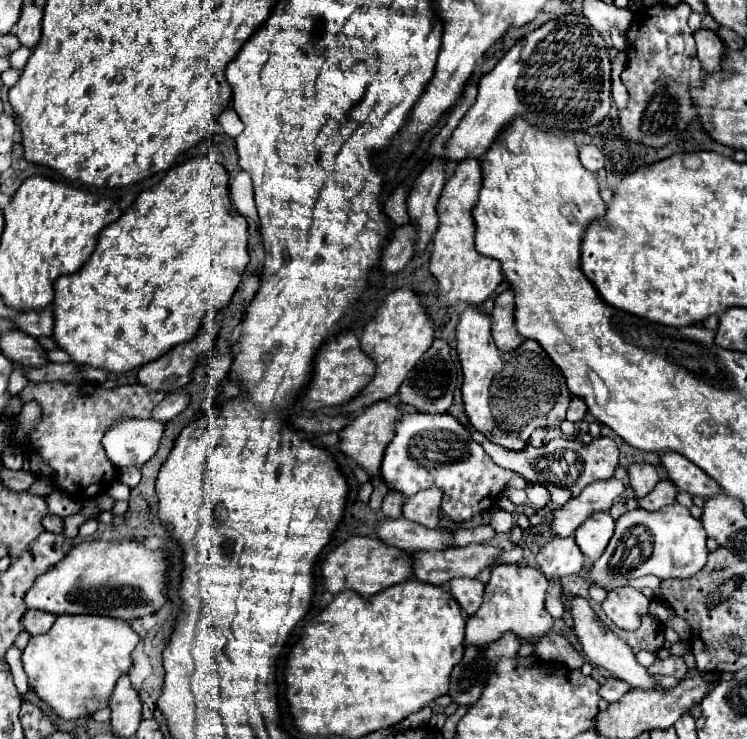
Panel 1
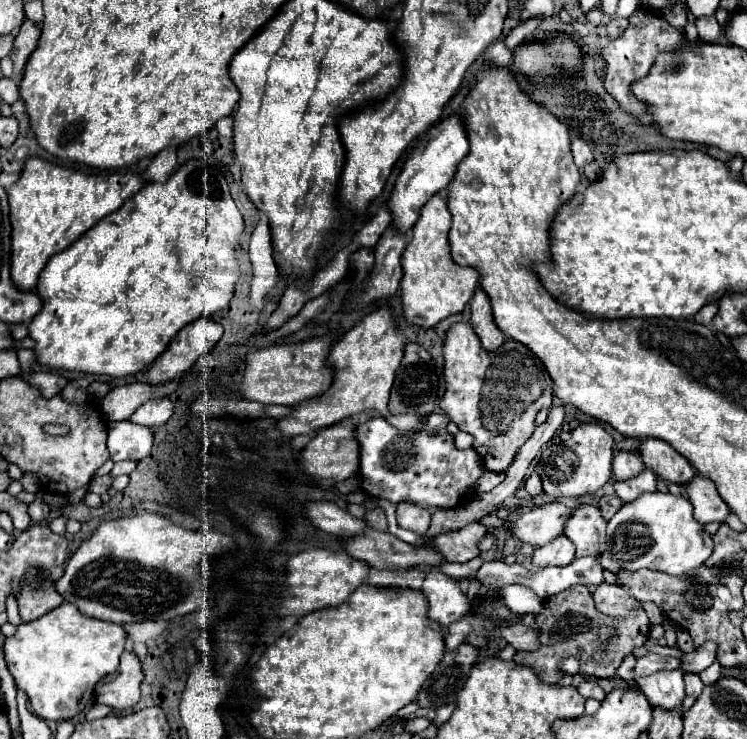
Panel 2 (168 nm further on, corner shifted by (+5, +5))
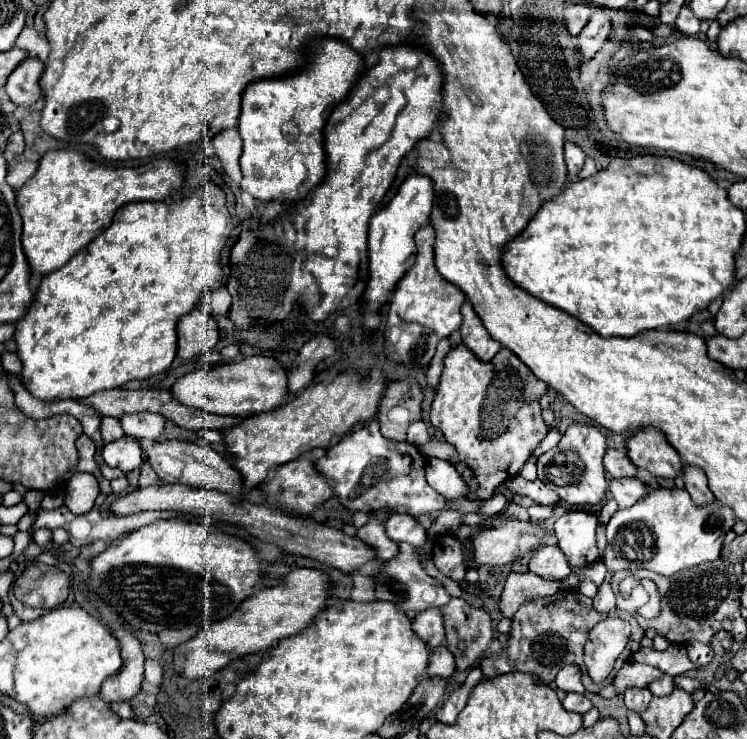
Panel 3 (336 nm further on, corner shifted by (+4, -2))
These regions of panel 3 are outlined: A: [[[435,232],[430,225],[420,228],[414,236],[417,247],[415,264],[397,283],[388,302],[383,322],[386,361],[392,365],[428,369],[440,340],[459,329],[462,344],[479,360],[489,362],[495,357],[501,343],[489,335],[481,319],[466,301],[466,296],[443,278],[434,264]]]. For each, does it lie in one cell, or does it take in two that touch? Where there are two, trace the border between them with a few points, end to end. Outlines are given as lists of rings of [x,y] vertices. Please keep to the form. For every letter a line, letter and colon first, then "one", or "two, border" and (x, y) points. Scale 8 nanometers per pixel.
A: two, border (466, 301), (459, 308), (461, 315), (459, 329)

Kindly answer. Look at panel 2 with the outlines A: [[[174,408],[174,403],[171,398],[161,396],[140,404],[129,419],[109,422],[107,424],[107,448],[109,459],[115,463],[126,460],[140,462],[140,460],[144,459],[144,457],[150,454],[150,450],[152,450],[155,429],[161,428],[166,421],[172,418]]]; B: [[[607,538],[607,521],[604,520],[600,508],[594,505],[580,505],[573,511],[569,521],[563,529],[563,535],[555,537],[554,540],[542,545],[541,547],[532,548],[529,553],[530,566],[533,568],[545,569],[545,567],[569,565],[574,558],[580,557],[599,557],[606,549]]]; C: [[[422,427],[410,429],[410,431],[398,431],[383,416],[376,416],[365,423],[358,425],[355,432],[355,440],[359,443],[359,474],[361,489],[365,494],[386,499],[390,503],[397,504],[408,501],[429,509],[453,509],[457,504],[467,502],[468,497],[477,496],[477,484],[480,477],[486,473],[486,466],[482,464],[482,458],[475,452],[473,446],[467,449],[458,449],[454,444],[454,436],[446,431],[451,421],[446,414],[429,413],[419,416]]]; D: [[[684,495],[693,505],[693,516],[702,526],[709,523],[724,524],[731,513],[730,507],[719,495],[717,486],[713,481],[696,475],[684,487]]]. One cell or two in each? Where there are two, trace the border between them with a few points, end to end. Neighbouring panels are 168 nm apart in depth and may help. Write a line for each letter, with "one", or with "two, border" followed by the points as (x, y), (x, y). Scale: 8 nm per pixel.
A: two, border (128, 420), (144, 424), (154, 430)
B: two, border (563, 533), (573, 544), (575, 557)
C: one
D: one

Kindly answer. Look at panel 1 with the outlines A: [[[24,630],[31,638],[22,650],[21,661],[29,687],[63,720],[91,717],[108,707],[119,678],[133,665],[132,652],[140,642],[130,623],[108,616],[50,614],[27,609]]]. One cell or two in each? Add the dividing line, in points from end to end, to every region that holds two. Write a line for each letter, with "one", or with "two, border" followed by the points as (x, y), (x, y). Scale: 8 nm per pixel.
A: two, border (57, 615), (46, 631), (31, 636)

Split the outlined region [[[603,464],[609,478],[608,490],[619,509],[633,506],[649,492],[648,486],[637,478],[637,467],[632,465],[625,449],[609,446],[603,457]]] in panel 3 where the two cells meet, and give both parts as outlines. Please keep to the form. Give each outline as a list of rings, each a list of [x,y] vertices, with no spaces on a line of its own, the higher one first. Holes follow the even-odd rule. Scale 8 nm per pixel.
[[[609,446],[603,457],[603,464],[609,479],[637,477],[637,467],[632,465],[623,448]]]
[[[637,477],[609,479],[608,490],[612,499],[619,505],[619,509],[633,506],[649,492],[648,486]]]

